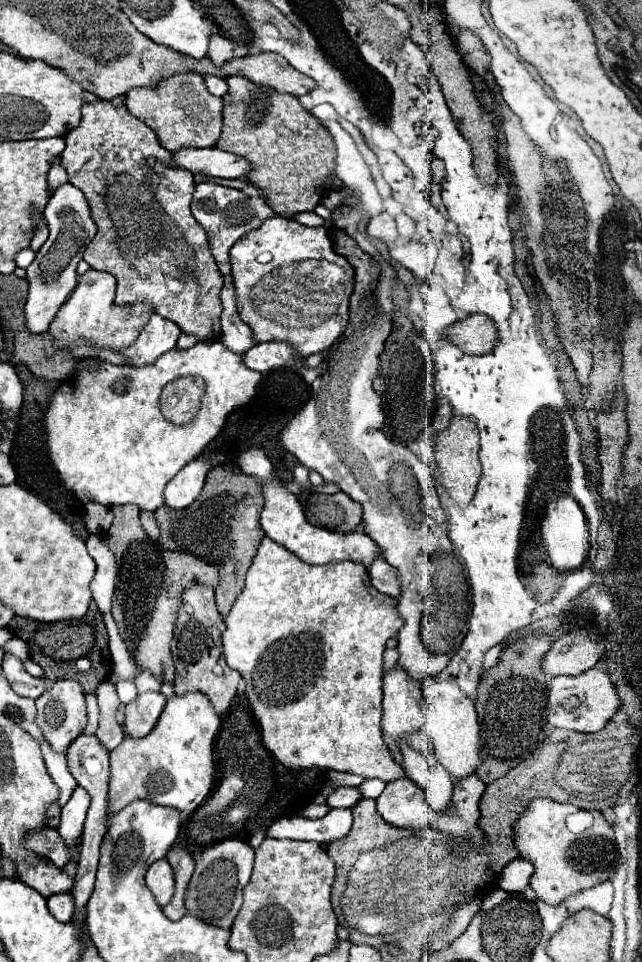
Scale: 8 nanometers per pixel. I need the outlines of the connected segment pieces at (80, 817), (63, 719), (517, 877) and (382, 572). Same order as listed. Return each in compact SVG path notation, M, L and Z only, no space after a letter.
M78 785L72 793L72 799L62 807L62 819L58 827L58 833L68 845L74 845L82 837L88 805L90 805L90 795Z
M56 681L52 683L46 693L42 697L38 697L36 701L36 709L38 709L38 715L36 715L36 723L38 727L42 729L44 733L44 739L52 745L54 751L60 751L60 753L66 753L70 741L80 735L86 727L86 701L84 701L84 689L78 681Z
M514 859L500 873L500 887L506 887L508 893L522 893L528 887L528 879L532 875L532 863L524 859Z
M382 557L374 559L374 563L370 565L370 581L372 585L384 593L384 595L390 595L390 597L398 597L400 591L398 591L398 579L396 579L396 571L394 567L390 567Z

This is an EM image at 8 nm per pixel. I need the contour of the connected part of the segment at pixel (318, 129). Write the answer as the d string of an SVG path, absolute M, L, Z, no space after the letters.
M230 77L226 83L228 93L222 97L222 135L216 147L250 163L246 181L260 189L274 215L294 217L302 211L314 211L332 191L336 145L328 129L294 95L258 87L244 77Z

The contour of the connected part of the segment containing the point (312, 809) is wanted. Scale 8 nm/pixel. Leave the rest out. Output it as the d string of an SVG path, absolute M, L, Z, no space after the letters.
M310 803L306 809L300 811L300 815L306 817L306 819L318 819L318 817L324 817L328 811L330 811L330 809L328 809L326 803L322 803L322 805L318 805L318 803Z

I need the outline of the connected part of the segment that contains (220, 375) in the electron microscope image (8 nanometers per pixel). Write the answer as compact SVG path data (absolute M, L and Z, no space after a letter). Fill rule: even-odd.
M202 341L192 349L184 351L178 349L166 351L154 363L144 367L130 367L130 365L118 367L102 361L96 369L74 373L70 381L64 381L52 395L42 419L46 431L48 457L68 493L74 493L80 499L102 503L106 507L134 503L142 511L156 511L158 507L164 505L166 483L190 459L200 455L202 449L220 433L226 421L224 417L232 409L248 403L254 397L260 379L262 375L258 371L252 371L242 363L242 355L232 353L220 341ZM178 377L196 377L196 379L200 377L200 381L204 383L202 405L196 411L196 415L184 425L174 425L160 411L162 389Z

